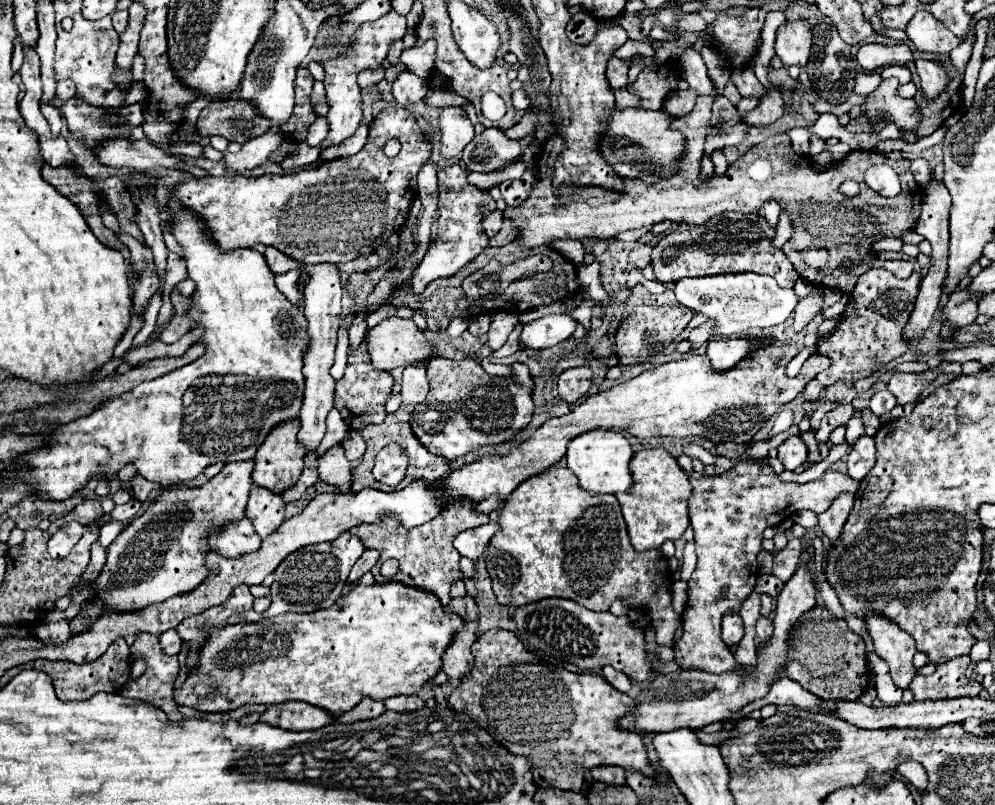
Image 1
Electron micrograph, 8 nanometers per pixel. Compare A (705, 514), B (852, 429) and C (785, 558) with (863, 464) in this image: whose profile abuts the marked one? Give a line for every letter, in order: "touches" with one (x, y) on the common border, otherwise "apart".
A: touches (851, 477)
B: touches (857, 439)
C: apart

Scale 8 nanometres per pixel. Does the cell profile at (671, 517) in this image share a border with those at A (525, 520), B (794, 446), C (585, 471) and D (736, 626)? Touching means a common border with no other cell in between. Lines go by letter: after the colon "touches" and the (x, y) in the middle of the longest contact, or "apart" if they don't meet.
A: touches (627, 530)
B: apart
C: touches (631, 474)
D: apart

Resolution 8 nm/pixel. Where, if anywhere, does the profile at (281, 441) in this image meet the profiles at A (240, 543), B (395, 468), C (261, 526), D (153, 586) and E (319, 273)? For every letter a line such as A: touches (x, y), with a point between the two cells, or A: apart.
A: apart
B: apart
C: touches (267, 488)
D: touches (252, 471)
E: touches (297, 436)

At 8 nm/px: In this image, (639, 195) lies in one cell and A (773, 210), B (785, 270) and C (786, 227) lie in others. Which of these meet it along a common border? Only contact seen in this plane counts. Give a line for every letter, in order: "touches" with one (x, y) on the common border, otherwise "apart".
A: touches (773, 199)
B: touches (717, 214)
C: touches (792, 222)

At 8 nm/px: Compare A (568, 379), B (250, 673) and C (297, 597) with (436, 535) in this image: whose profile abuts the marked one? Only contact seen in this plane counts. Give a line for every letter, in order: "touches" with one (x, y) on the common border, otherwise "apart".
A: apart
B: touches (415, 587)
C: touches (358, 538)

